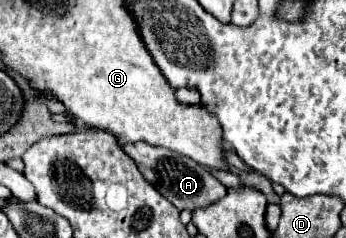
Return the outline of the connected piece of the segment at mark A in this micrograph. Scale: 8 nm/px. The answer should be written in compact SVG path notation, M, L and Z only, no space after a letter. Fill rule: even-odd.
M133 143L133 145L125 145L123 147L125 153L137 163L139 171L161 191L163 197L167 197L179 211L187 209L187 211L195 211L197 207L209 207L211 203L217 203L225 193L227 187L223 191L223 185L199 163L195 163L193 159L179 155L171 149L165 147L155 147L149 143ZM171 157L173 157L173 169L171 169Z

